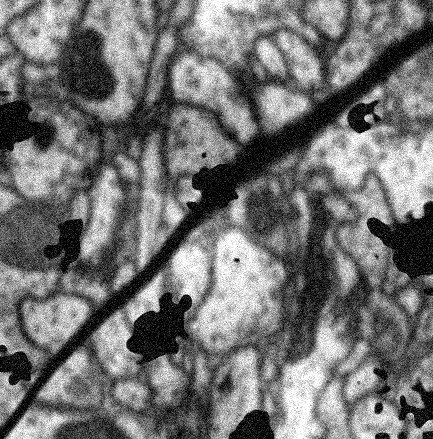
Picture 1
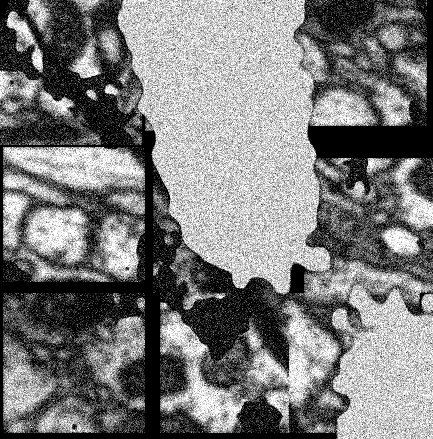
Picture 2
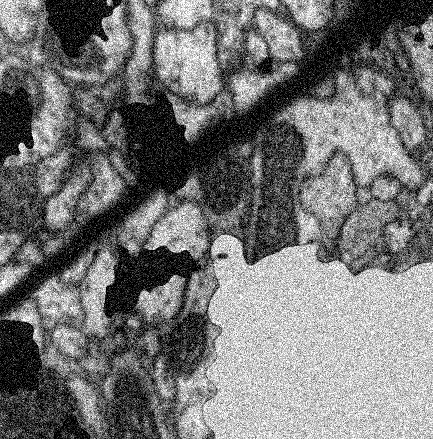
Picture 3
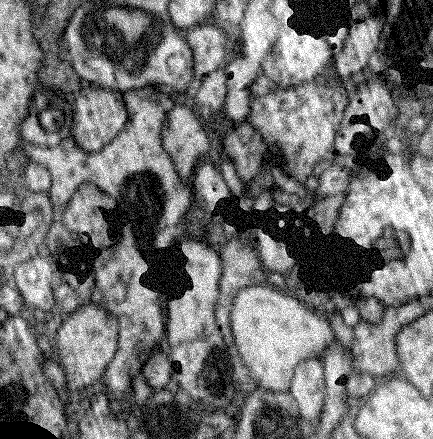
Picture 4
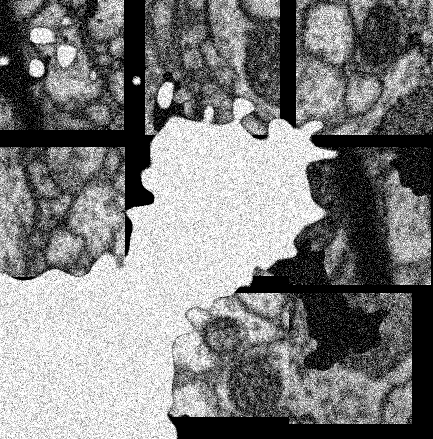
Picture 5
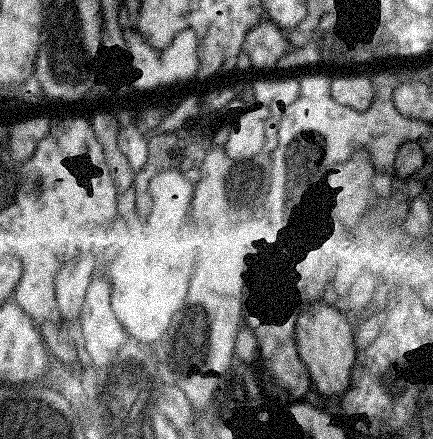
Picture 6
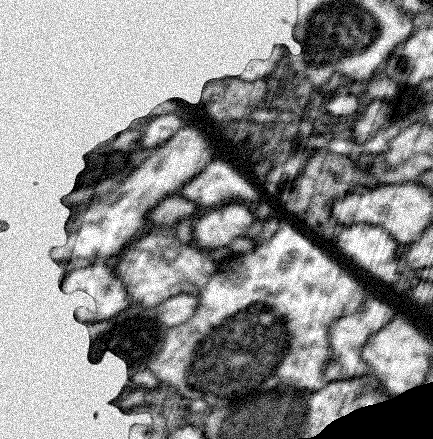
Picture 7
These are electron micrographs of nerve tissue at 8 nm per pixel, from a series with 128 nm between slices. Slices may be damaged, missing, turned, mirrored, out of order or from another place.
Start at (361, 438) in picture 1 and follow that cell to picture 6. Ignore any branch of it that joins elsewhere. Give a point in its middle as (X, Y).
(326, 345)

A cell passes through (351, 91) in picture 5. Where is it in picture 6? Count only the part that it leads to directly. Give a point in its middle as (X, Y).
(132, 145)

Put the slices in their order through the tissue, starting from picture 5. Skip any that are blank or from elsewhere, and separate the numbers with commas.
5, 7, 2, 4, 6, 3, 1

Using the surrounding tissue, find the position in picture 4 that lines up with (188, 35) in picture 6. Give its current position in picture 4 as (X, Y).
(288, 35)

